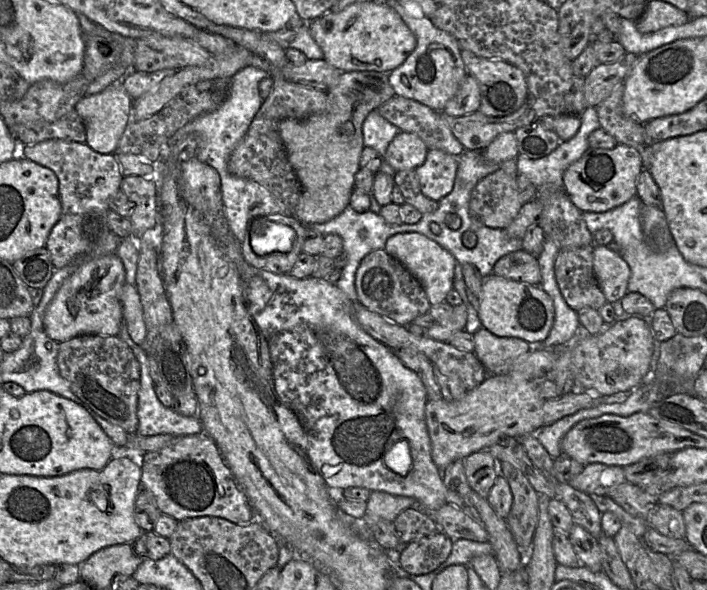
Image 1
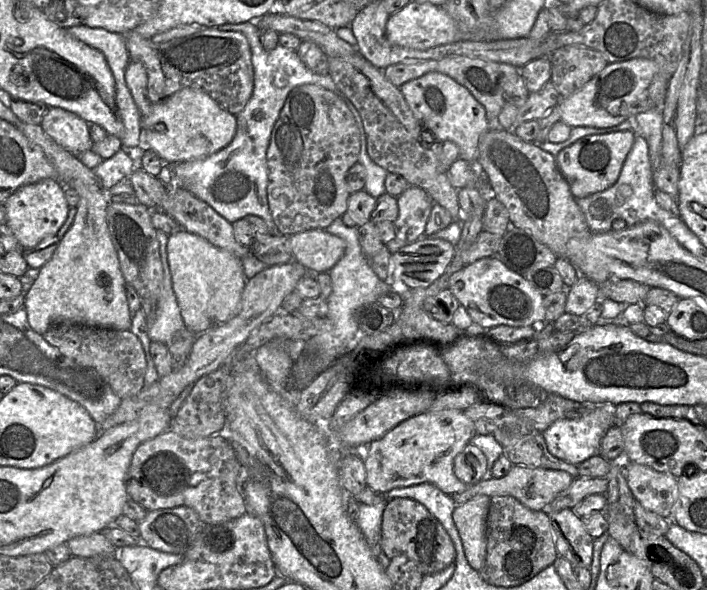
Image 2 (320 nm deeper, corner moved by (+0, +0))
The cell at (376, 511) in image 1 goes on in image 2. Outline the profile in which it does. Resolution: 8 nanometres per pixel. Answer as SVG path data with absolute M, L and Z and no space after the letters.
M513 465L506 476L501 478L486 477L474 485L469 485L463 492L451 496L456 505L461 505L478 494L484 494L490 498L512 496L527 508L539 511L550 504L560 492L567 489L573 480L574 478L570 474L562 470Z

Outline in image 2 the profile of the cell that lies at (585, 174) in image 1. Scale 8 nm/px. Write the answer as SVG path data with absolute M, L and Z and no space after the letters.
M627 130L588 135L562 149L556 156L556 162L569 184L572 195L579 199L612 186L620 175L634 141L635 133Z

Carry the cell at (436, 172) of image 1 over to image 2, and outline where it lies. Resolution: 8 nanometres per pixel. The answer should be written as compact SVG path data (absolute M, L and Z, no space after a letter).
M409 185L397 200L399 212L394 221L396 231L394 242L389 245L391 254L421 239L434 205L429 194L414 185Z

